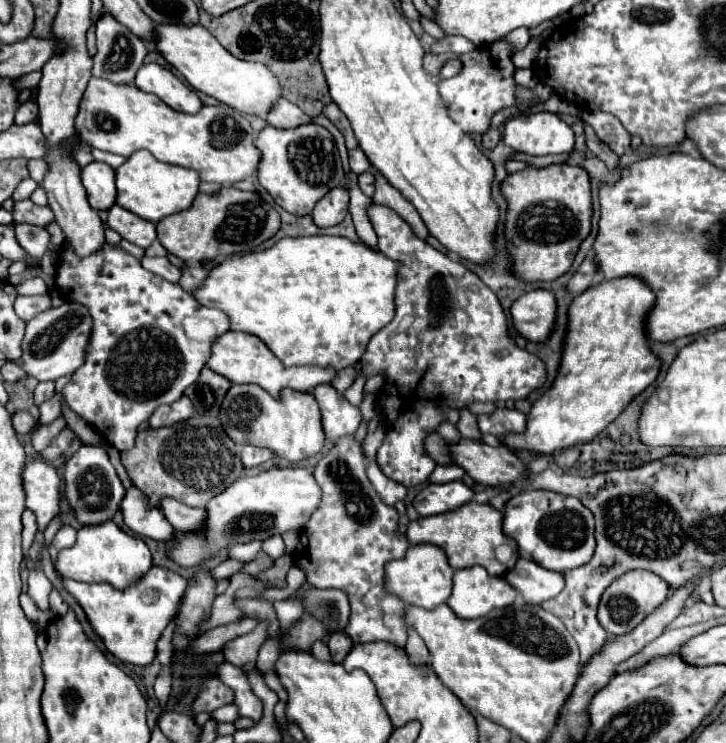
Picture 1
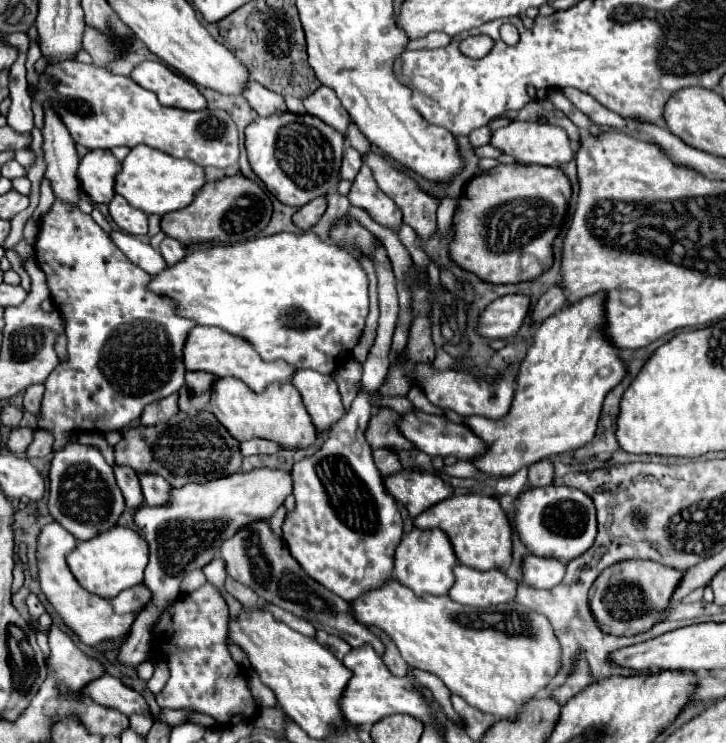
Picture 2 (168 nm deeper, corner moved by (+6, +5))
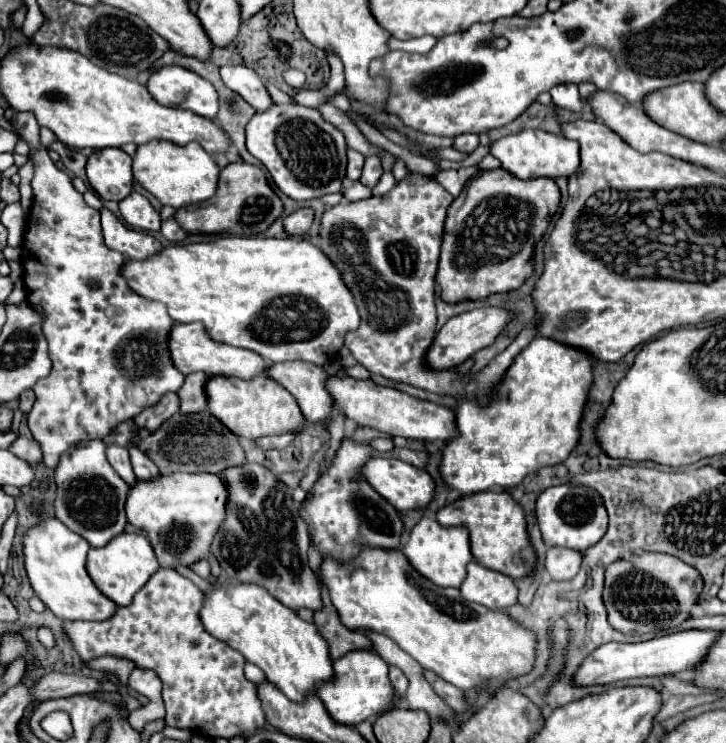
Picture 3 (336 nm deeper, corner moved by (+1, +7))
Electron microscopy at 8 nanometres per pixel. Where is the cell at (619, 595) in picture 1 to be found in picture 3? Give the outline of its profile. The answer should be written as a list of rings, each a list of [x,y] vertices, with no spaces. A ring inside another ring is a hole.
[[[643,552],[641,556],[617,560],[607,566],[603,604],[609,624],[623,634],[665,632],[689,618],[689,610],[697,602],[701,588],[701,574],[693,566],[669,554]]]

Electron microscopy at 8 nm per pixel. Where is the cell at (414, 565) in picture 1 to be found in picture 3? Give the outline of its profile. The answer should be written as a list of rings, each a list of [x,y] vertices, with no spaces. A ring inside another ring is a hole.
[[[423,516],[413,530],[409,532],[409,540],[401,550],[411,566],[441,588],[459,588],[465,578],[465,566],[473,560],[469,550],[469,532],[467,528],[445,528],[439,526],[433,516]]]

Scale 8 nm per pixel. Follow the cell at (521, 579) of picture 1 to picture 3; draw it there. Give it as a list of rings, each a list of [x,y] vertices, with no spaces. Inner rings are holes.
[[[549,548],[545,568],[553,580],[567,580],[573,578],[579,572],[581,554],[575,550],[563,550],[563,548]]]

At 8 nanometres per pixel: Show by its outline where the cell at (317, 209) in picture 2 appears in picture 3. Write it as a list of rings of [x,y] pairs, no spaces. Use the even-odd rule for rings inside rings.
[[[299,208],[299,210],[295,210],[291,216],[287,216],[287,218],[283,220],[283,224],[285,224],[285,230],[287,230],[289,234],[301,236],[301,234],[305,234],[305,232],[311,228],[313,218],[315,218],[313,208]]]

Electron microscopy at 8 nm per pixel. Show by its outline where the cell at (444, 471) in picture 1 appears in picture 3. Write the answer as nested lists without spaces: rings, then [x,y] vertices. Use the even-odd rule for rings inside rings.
[[[537,334],[503,376],[495,406],[479,410],[479,406],[471,406],[471,402],[461,402],[457,408],[457,426],[461,434],[443,448],[441,460],[441,476],[447,486],[459,490],[463,496],[483,490],[505,490],[521,484],[527,474],[543,466],[563,462],[581,438],[583,412],[593,386],[593,366],[595,358],[585,350]]]

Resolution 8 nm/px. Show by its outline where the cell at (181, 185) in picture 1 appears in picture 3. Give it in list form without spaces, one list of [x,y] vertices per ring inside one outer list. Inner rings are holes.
[[[153,140],[137,148],[133,156],[133,178],[139,186],[143,186],[149,194],[153,194],[163,206],[171,204],[193,204],[211,198],[217,190],[219,168],[215,160],[199,146],[175,146],[173,142]]]

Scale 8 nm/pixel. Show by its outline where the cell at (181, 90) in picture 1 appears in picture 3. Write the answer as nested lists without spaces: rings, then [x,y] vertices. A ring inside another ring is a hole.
[[[163,66],[151,72],[147,90],[163,106],[187,108],[205,118],[213,118],[219,108],[211,82],[181,66]]]

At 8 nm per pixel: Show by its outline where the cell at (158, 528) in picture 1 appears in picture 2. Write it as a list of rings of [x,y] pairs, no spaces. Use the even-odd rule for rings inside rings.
[[[114,466],[114,476],[116,476],[116,482],[118,482],[124,498],[126,498],[126,506],[130,510],[136,510],[144,502],[136,472],[126,466]]]

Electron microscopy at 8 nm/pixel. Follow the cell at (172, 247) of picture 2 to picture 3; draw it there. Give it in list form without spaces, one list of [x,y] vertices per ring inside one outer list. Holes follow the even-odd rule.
[[[171,218],[171,220],[167,220],[167,222],[163,222],[163,226],[161,226],[161,234],[169,240],[169,242],[173,242],[173,244],[179,244],[179,242],[183,242],[185,240],[185,230]]]

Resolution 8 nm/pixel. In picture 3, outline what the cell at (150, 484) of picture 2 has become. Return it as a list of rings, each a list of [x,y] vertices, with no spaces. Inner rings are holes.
[[[137,436],[129,442],[129,454],[131,454],[131,464],[135,470],[137,480],[153,480],[159,476],[159,470],[155,466],[155,462],[151,462],[151,458],[147,458],[147,454],[143,454],[141,450],[137,450]]]

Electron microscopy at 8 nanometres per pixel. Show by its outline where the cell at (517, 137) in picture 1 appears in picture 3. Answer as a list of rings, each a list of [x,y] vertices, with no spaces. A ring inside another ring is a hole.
[[[523,130],[517,134],[509,134],[491,142],[491,154],[501,160],[503,168],[515,174],[517,178],[557,178],[571,176],[579,166],[579,144],[575,140],[565,138],[563,134],[553,134],[545,130]]]

